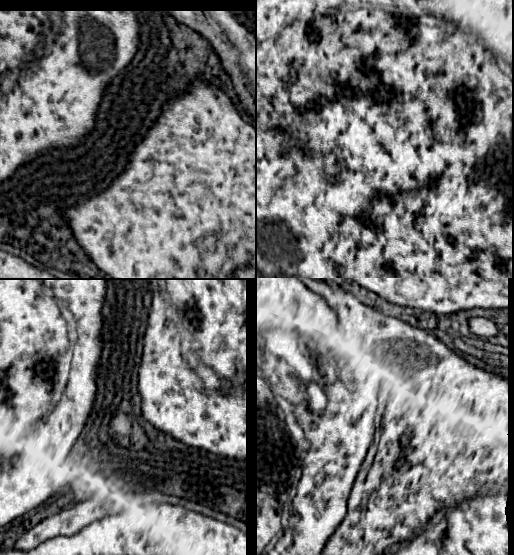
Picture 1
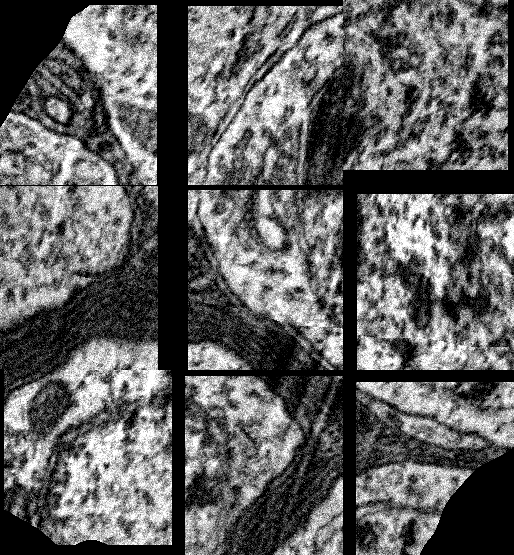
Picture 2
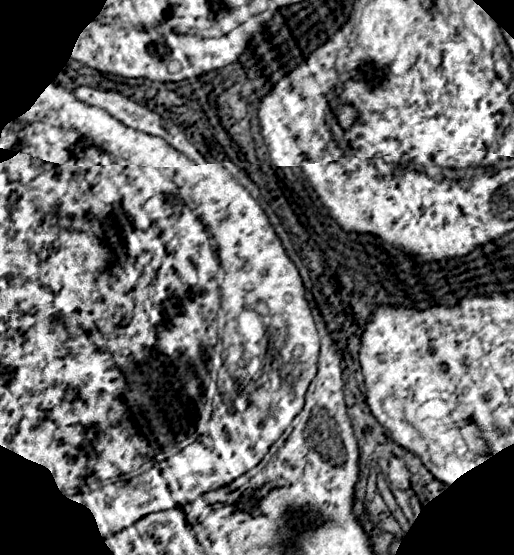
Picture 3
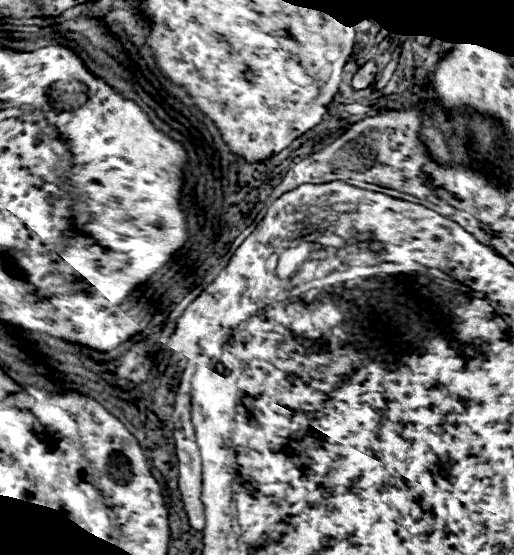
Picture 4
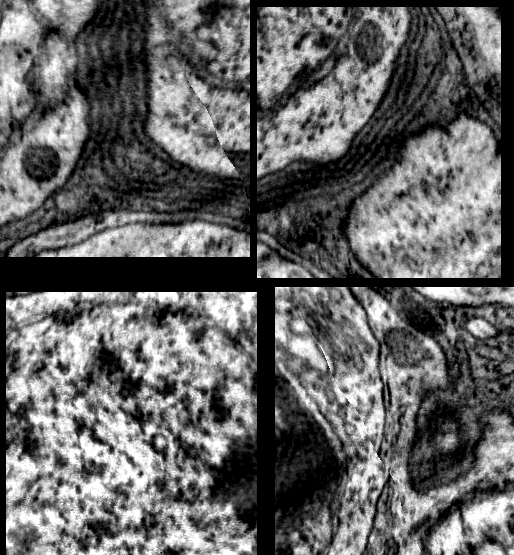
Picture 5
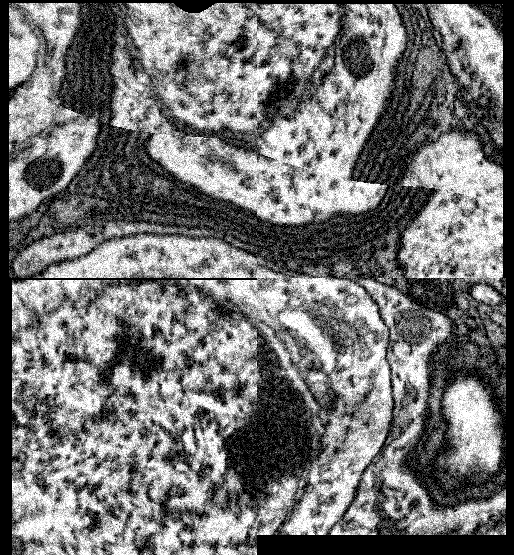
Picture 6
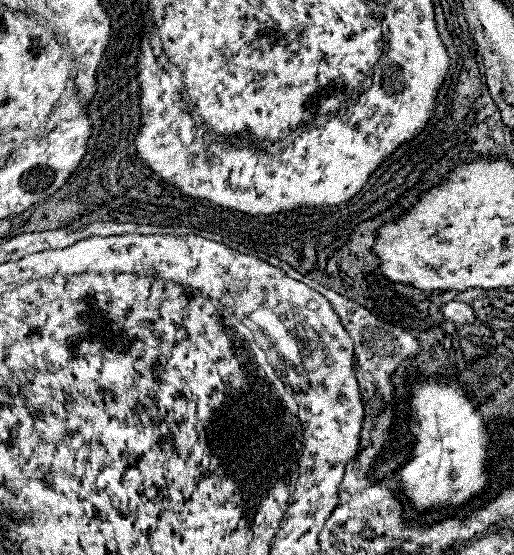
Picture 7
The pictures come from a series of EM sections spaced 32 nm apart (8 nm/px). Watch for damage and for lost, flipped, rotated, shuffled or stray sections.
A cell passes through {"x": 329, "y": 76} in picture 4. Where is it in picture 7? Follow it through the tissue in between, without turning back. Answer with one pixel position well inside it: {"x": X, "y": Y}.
{"x": 478, "y": 232}

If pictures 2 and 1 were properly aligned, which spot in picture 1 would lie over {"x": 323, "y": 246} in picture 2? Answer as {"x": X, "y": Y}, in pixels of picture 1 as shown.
{"x": 490, "y": 84}

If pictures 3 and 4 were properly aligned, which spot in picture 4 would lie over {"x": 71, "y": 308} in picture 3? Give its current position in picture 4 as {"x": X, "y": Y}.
{"x": 362, "y": 430}

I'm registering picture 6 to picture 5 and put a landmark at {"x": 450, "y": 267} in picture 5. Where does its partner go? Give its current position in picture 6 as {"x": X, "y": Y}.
{"x": 483, "y": 262}

